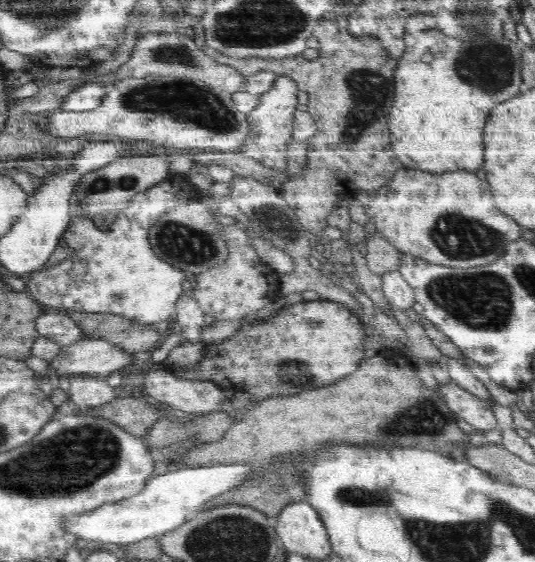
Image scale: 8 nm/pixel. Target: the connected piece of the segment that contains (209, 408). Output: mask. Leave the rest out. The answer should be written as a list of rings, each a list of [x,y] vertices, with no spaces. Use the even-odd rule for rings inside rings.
[[[162,362],[154,363],[149,371],[144,374],[142,381],[143,391],[149,400],[158,404],[164,402],[171,408],[188,414],[195,414],[198,417],[219,412],[219,406],[223,403],[223,390],[216,383],[177,378],[173,372],[167,371],[162,366]]]

